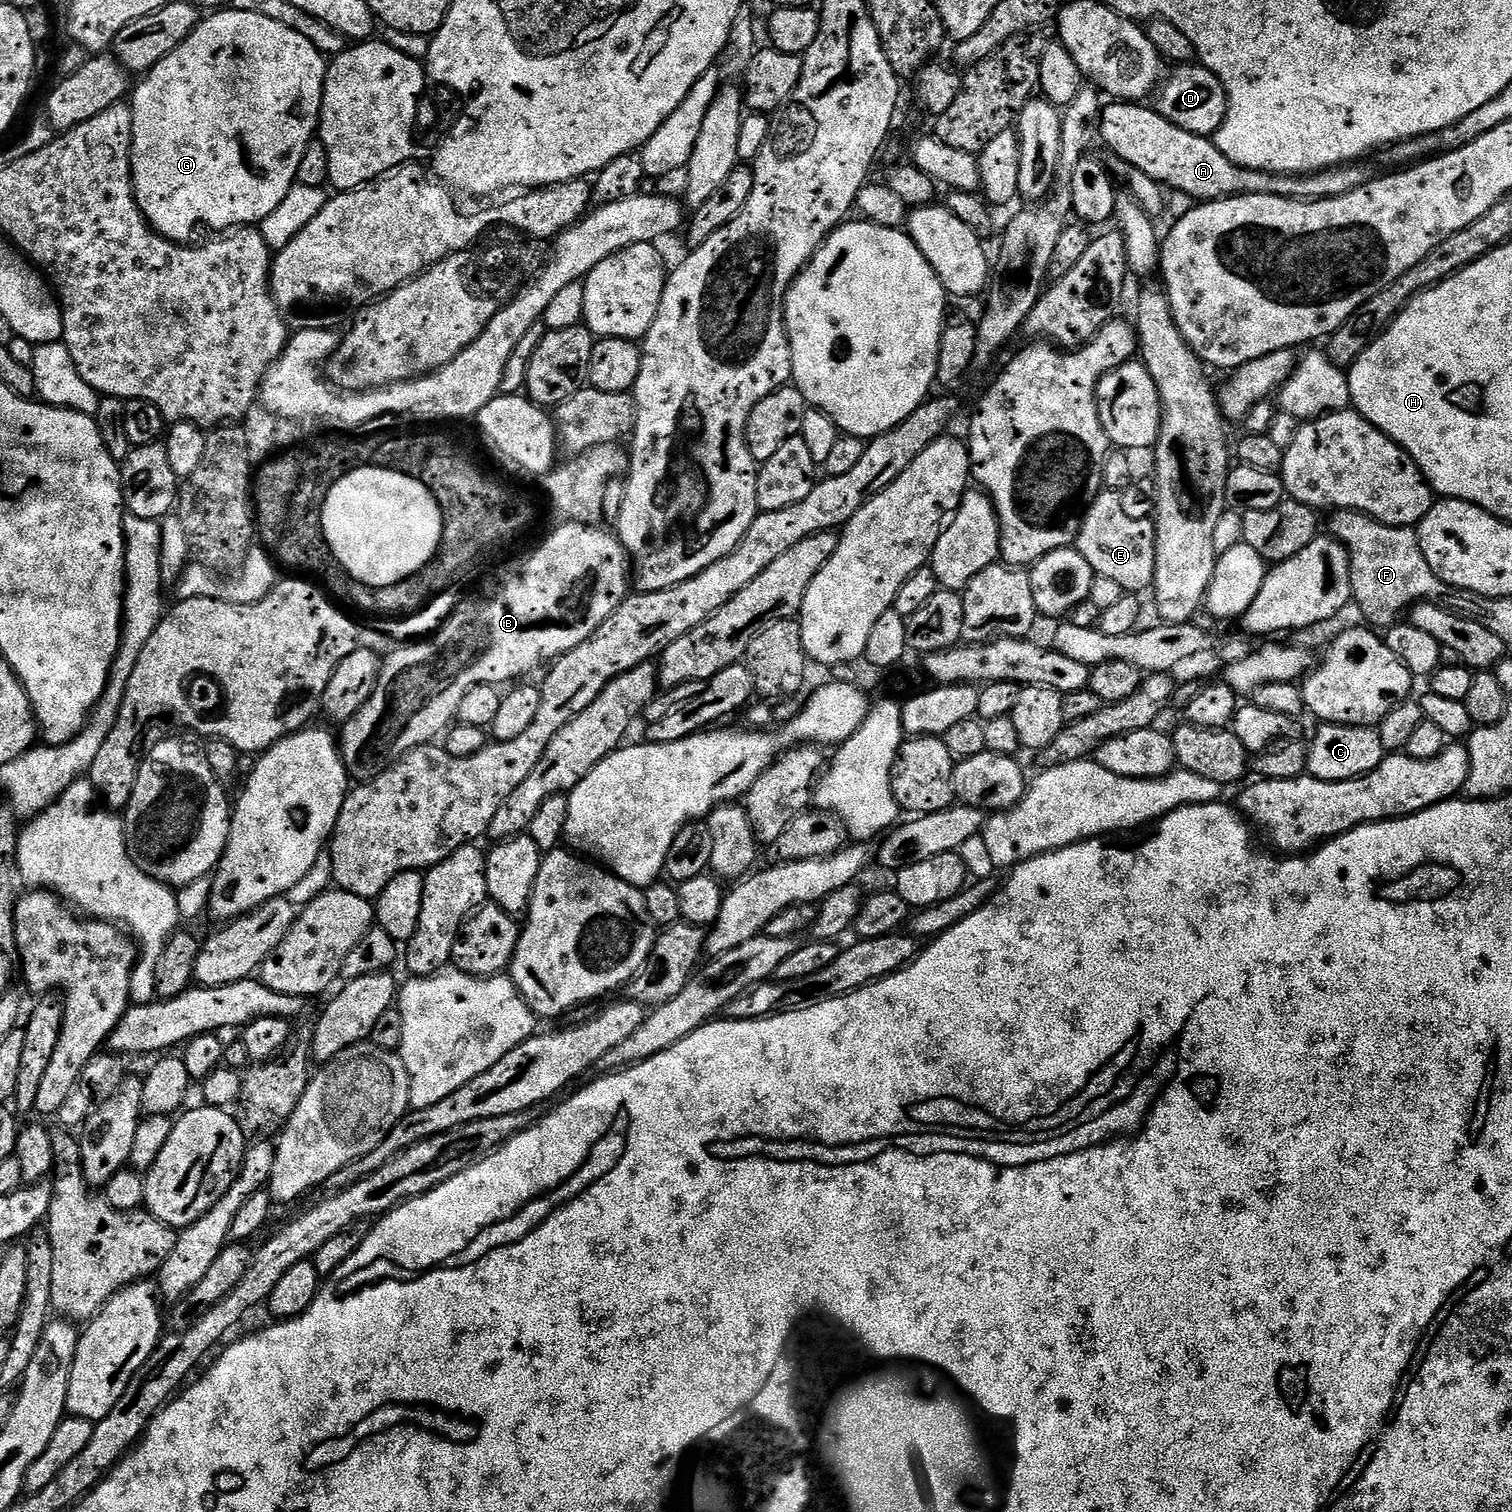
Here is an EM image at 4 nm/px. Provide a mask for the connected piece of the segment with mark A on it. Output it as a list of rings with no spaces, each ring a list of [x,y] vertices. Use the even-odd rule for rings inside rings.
[[[1108,102],[1104,105],[1104,113],[1100,116],[1100,140],[1109,148],[1111,155],[1125,160],[1143,174],[1148,174],[1165,189],[1177,188],[1188,196],[1193,196],[1196,202],[1211,202],[1214,200],[1226,200],[1230,196],[1281,196],[1287,200],[1325,200],[1326,198],[1338,198],[1342,194],[1350,194],[1367,184],[1370,173],[1363,168],[1363,163],[1350,162],[1346,165],[1329,168],[1315,174],[1277,174],[1275,172],[1263,172],[1262,170],[1250,170],[1240,168],[1209,137],[1190,134],[1190,130],[1182,130],[1174,126],[1155,107],[1145,106],[1140,102]]]

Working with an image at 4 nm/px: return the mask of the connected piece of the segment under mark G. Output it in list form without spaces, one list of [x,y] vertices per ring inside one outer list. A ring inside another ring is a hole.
[[[220,10],[209,18],[201,19],[200,25],[188,35],[166,58],[162,58],[143,77],[140,85],[135,85],[130,96],[132,110],[132,192],[136,195],[142,214],[154,231],[167,240],[188,242],[200,227],[213,228],[213,233],[235,230],[241,226],[256,226],[281,203],[282,198],[296,183],[298,165],[302,154],[311,146],[320,126],[320,111],[324,97],[324,75],[328,73],[329,61],[318,51],[310,38],[302,38],[298,30],[274,22],[274,18],[262,18],[262,14],[246,14]]]

